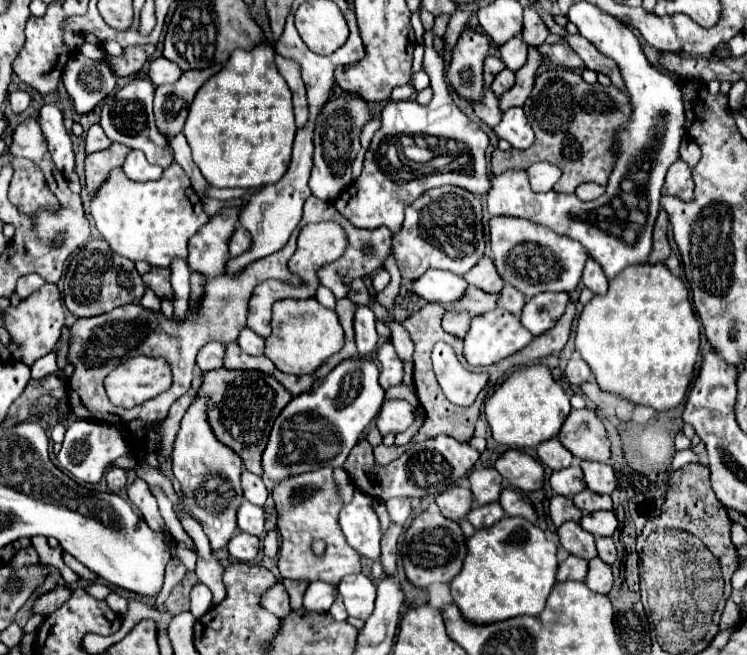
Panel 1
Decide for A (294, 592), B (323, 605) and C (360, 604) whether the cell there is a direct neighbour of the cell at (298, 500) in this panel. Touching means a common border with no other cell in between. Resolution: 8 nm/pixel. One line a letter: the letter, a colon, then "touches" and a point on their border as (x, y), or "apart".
A: touches (298, 580)
B: touches (323, 581)
C: touches (346, 575)

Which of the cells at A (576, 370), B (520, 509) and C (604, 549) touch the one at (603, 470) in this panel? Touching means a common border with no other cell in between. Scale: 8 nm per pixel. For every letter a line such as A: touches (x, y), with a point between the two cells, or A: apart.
A: apart
B: apart
C: apart

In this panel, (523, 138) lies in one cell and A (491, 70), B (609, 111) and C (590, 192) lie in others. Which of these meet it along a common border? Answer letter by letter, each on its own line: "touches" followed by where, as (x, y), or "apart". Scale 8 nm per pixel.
A: apart
B: touches (531, 129)
C: apart

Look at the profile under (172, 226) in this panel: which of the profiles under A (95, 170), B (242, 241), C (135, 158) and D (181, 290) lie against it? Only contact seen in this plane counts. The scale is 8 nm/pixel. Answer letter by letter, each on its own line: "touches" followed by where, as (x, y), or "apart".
A: touches (104, 180)
B: apart
C: touches (140, 181)
D: touches (174, 258)

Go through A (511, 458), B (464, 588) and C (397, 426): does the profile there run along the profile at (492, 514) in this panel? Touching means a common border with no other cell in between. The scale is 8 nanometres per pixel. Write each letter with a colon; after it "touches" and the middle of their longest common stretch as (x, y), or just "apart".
A: apart
B: touches (493, 524)
C: apart

